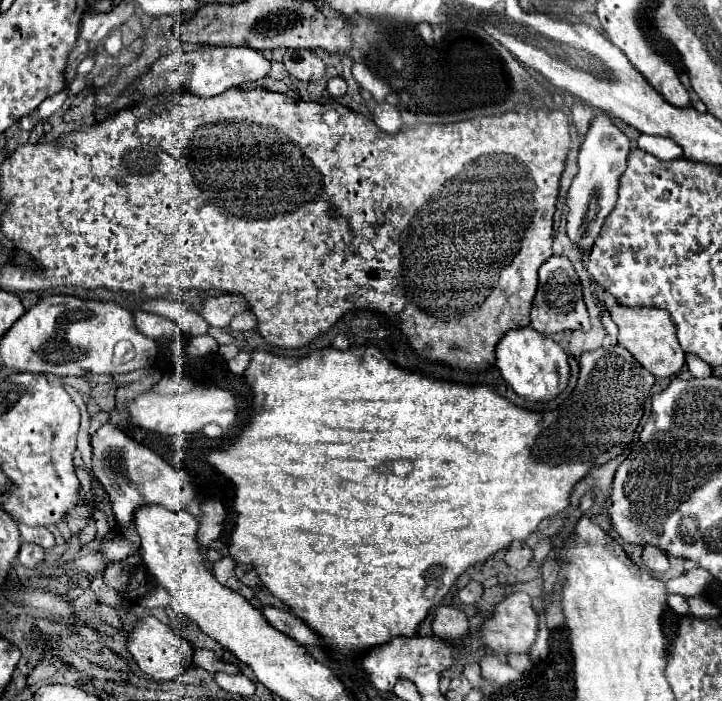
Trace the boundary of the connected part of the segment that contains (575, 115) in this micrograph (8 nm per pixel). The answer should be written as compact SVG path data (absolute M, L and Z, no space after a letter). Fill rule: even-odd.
M580 101L572 105L572 121L574 121L574 127L576 127L580 139L582 139L584 133L588 131L588 125L590 125L592 117L594 117L594 113L592 113L592 109L590 109L588 105L584 105L584 103L580 103Z

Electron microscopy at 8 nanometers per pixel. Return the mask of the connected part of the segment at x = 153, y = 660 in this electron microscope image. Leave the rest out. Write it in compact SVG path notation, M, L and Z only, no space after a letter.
M146 617L138 621L138 625L130 631L128 651L134 655L138 667L156 681L178 681L182 675L186 675L192 655L190 645L184 639L180 639L170 627L162 625L154 617Z

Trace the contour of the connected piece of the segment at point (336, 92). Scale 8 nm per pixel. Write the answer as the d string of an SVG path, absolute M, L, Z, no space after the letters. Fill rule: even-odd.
M334 77L334 79L328 81L326 89L328 89L328 93L330 93L332 97L342 97L342 95L346 93L346 81L344 81L342 77Z

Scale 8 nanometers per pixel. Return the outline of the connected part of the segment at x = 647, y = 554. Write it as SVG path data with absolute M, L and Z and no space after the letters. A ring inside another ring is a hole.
M644 545L642 547L642 559L656 573L664 573L668 569L666 553L662 553L662 549L658 549L656 545Z

